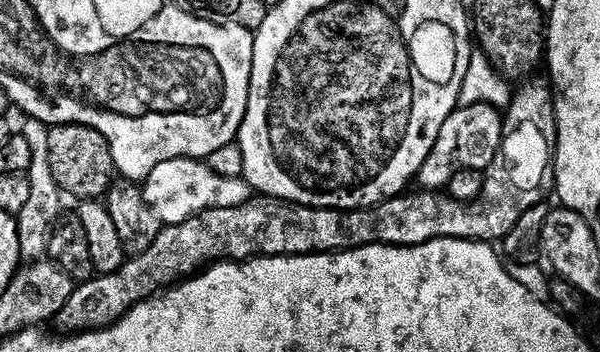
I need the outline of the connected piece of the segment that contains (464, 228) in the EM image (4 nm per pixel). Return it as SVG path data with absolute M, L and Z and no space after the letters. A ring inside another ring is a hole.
M530 76L528 79L522 80L521 85L512 90L510 103L503 110L503 120L501 123L501 146L497 149L497 154L491 159L491 163L483 170L484 177L482 179L482 189L479 199L474 201L457 201L455 198L446 195L441 191L416 191L417 193L409 193L410 191L402 191L396 197L389 197L385 201L380 201L374 205L364 205L358 209L332 209L331 207L311 207L310 205L297 205L293 201L279 201L275 197L266 197L264 195L250 196L248 201L239 203L239 207L207 207L203 211L199 211L195 215L191 215L187 219L183 219L183 223L171 223L170 225L162 225L159 235L155 235L151 247L147 247L147 251L141 251L139 255L134 257L126 256L125 262L121 264L115 271L110 273L97 273L89 278L88 281L78 281L73 286L71 295L67 295L67 303L63 303L63 307L57 312L55 324L61 331L84 331L87 329L104 329L107 325L112 325L118 321L120 317L132 307L141 301L148 301L158 291L164 291L171 285L177 284L179 281L192 277L194 273L200 273L206 265L212 265L218 261L248 261L251 257L302 257L305 253L341 253L345 249L354 249L355 247L363 247L364 245L418 245L419 243L427 243L436 237L461 237L464 241L488 241L490 243L500 242L507 235L507 231L511 231L511 227L515 227L515 223L519 220L519 215L523 215L523 211L527 211L527 207L535 207L542 204L546 200L545 196L550 196L553 184L553 155L557 148L557 110L555 108L555 93L551 88L550 82L544 76Z

